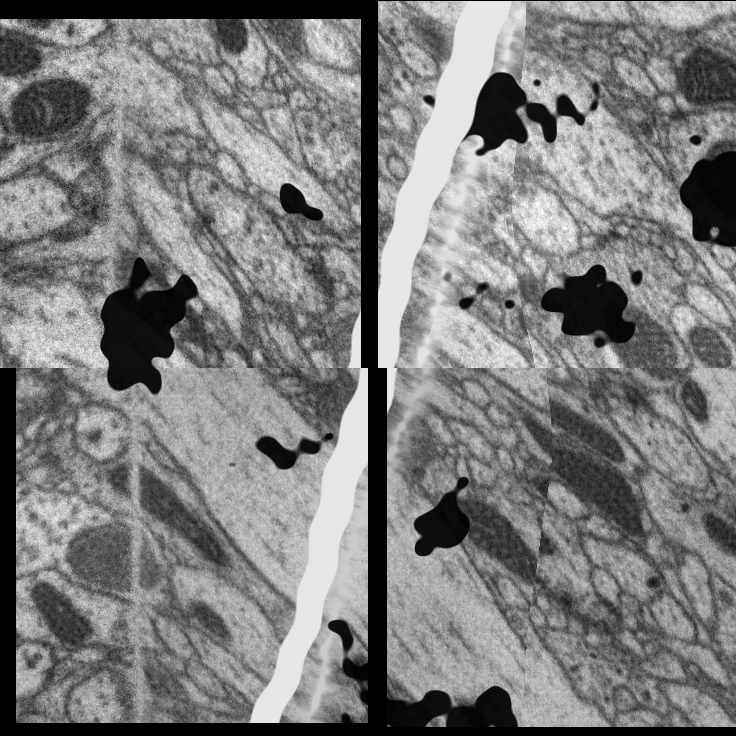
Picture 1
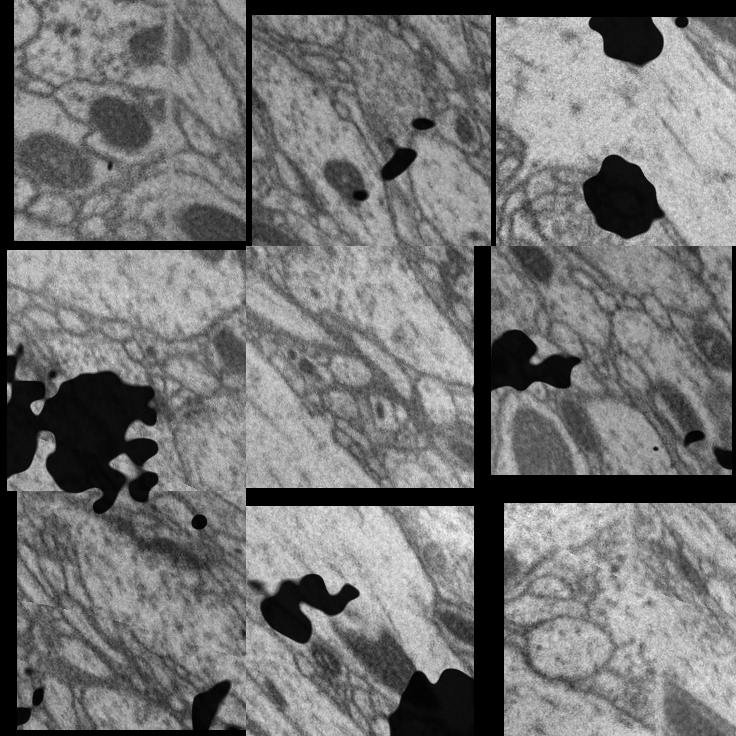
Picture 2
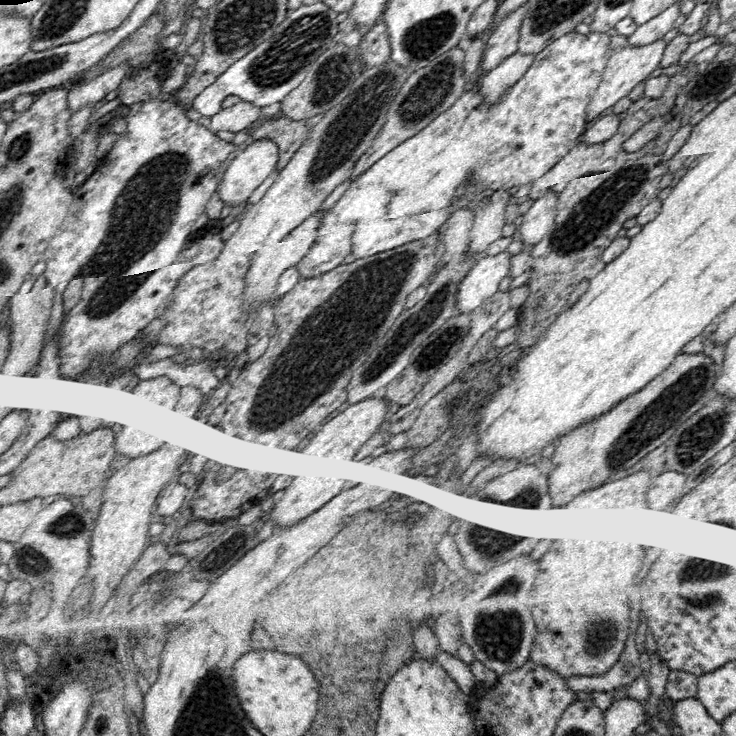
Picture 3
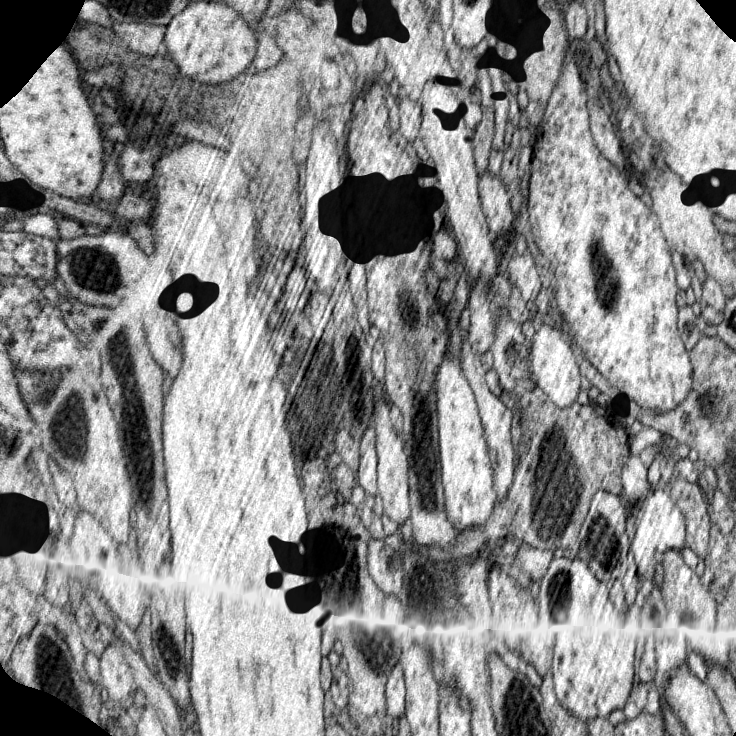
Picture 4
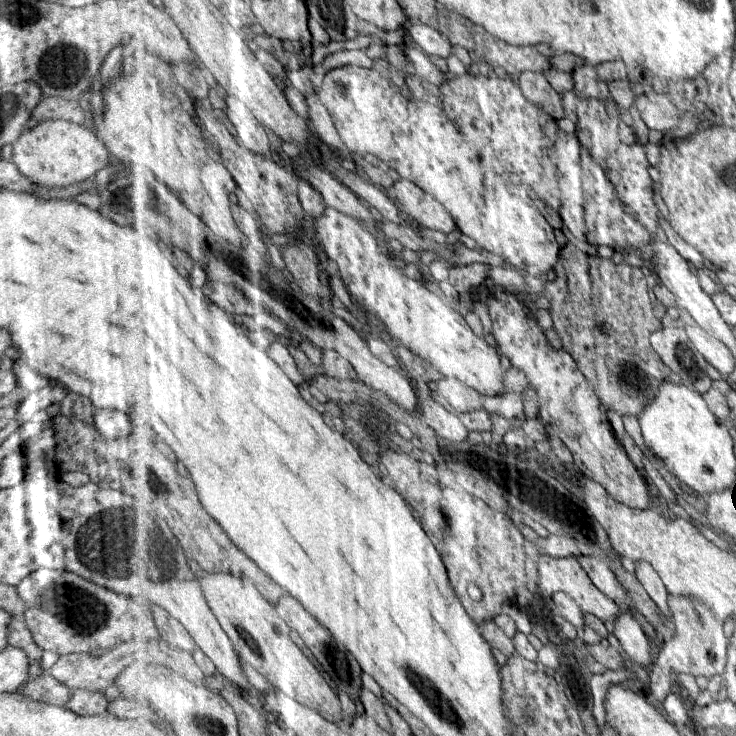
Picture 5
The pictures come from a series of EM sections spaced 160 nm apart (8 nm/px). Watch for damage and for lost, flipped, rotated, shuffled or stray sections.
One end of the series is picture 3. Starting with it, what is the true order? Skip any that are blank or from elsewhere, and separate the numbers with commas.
3, 4, 1, 5, 2

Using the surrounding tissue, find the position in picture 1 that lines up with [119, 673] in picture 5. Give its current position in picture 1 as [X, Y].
[116, 682]

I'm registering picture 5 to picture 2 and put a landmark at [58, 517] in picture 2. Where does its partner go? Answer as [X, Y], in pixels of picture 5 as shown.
[302, 38]

